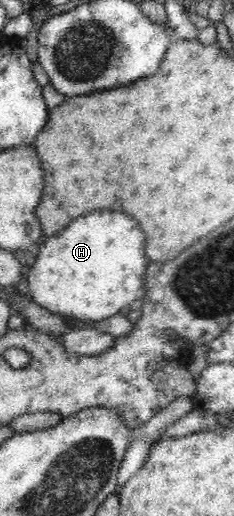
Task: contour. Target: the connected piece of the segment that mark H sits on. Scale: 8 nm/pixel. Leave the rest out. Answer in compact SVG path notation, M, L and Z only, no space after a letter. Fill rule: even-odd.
M93 210L87 218L77 218L77 220L67 228L67 232L59 232L56 235L51 235L47 242L36 247L35 255L36 259L29 268L26 278L30 289L29 296L38 306L41 306L52 313L59 313L61 317L69 319L69 321L71 321L71 328L80 328L83 323L85 323L85 325L90 325L91 323L101 322L103 319L116 315L121 309L130 306L131 302L144 299L144 295L146 294L144 284L149 260L145 257L145 236L143 236L143 230L139 228L139 222L135 222L131 216L127 216L127 214L123 214L123 212Z

